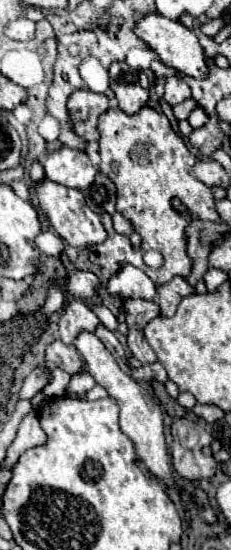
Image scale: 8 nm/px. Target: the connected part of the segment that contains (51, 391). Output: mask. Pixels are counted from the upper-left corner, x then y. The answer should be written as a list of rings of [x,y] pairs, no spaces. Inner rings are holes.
[[[55,368],[55,370],[53,370],[53,380],[51,380],[51,384],[43,390],[43,394],[47,394],[49,398],[59,398],[59,396],[63,396],[69,380],[71,380],[71,376],[69,376],[65,370]]]

